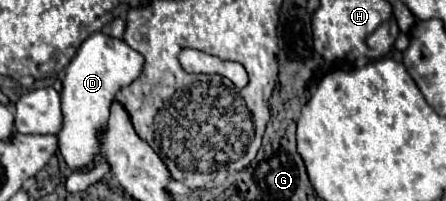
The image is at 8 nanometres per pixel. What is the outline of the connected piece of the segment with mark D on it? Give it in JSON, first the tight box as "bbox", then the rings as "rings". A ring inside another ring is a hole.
{"bbox":[57,31,143,169],"rings":[[[97,31],[81,43],[77,55],[65,69],[61,91],[63,127],[61,133],[57,133],[59,151],[63,153],[63,159],[71,169],[83,169],[99,153],[97,131],[105,129],[107,125],[105,121],[109,119],[109,105],[121,87],[127,87],[139,77],[141,69],[143,57],[135,49],[129,49],[123,39]]]}

